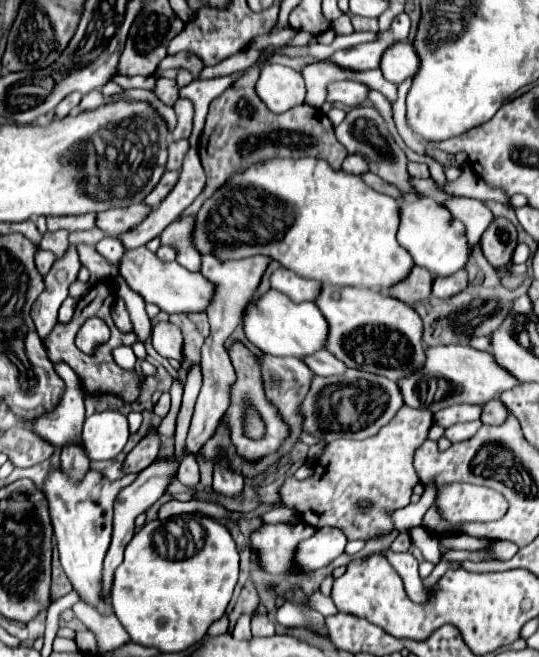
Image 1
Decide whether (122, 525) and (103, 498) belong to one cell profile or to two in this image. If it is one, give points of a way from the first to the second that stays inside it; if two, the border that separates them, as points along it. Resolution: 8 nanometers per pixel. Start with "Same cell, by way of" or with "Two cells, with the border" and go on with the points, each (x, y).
Two cells, with the border (107, 595), (104, 593), (102, 575), (104, 559), (112, 540), (114, 501), (123, 488), (131, 485), (137, 479), (138, 473)

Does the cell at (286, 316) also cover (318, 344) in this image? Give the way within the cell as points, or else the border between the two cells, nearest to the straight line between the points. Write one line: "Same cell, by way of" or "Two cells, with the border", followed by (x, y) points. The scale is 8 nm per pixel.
Same cell, by way of (302, 333)

